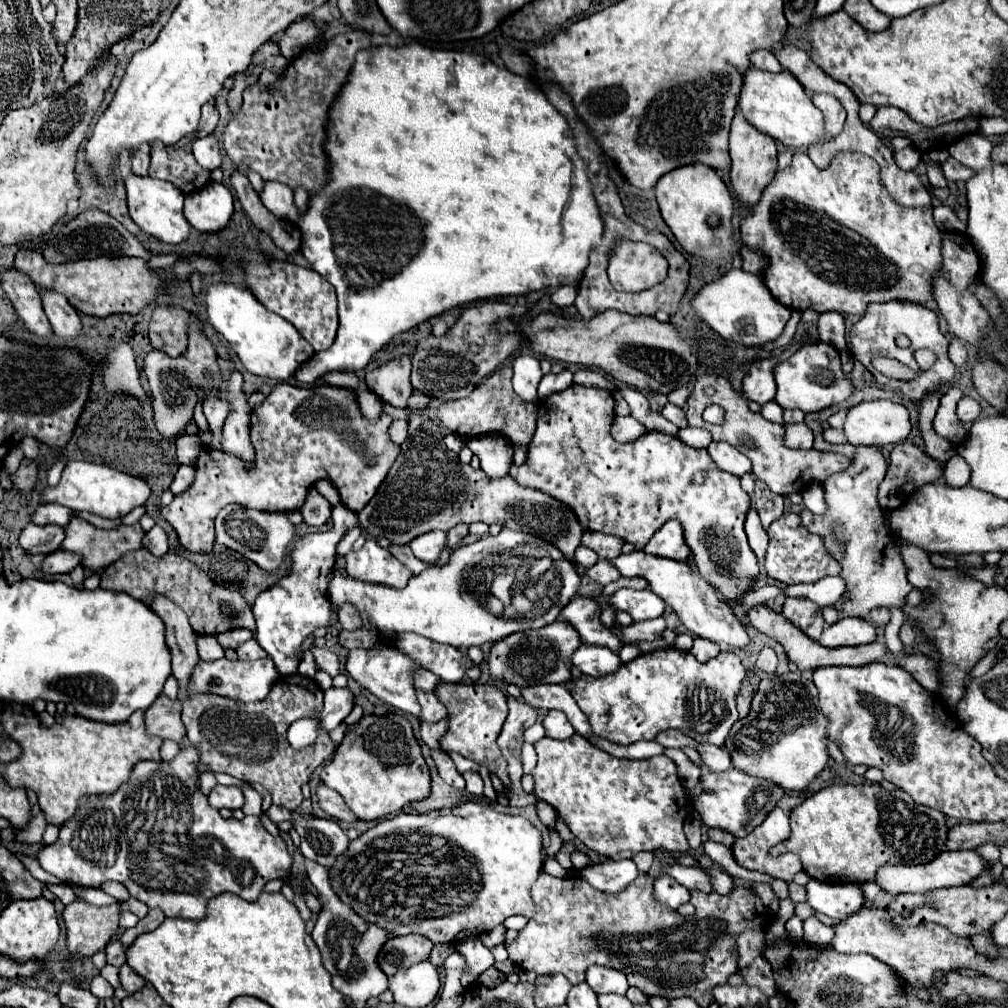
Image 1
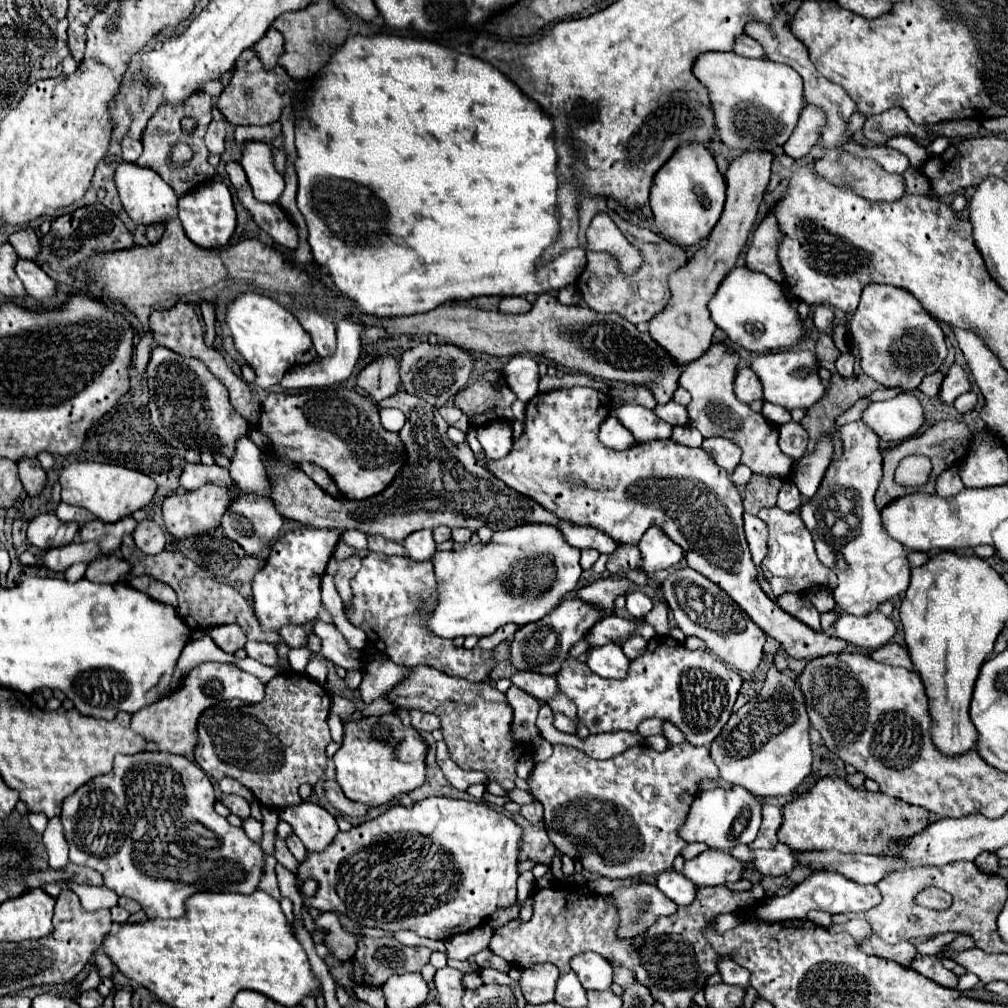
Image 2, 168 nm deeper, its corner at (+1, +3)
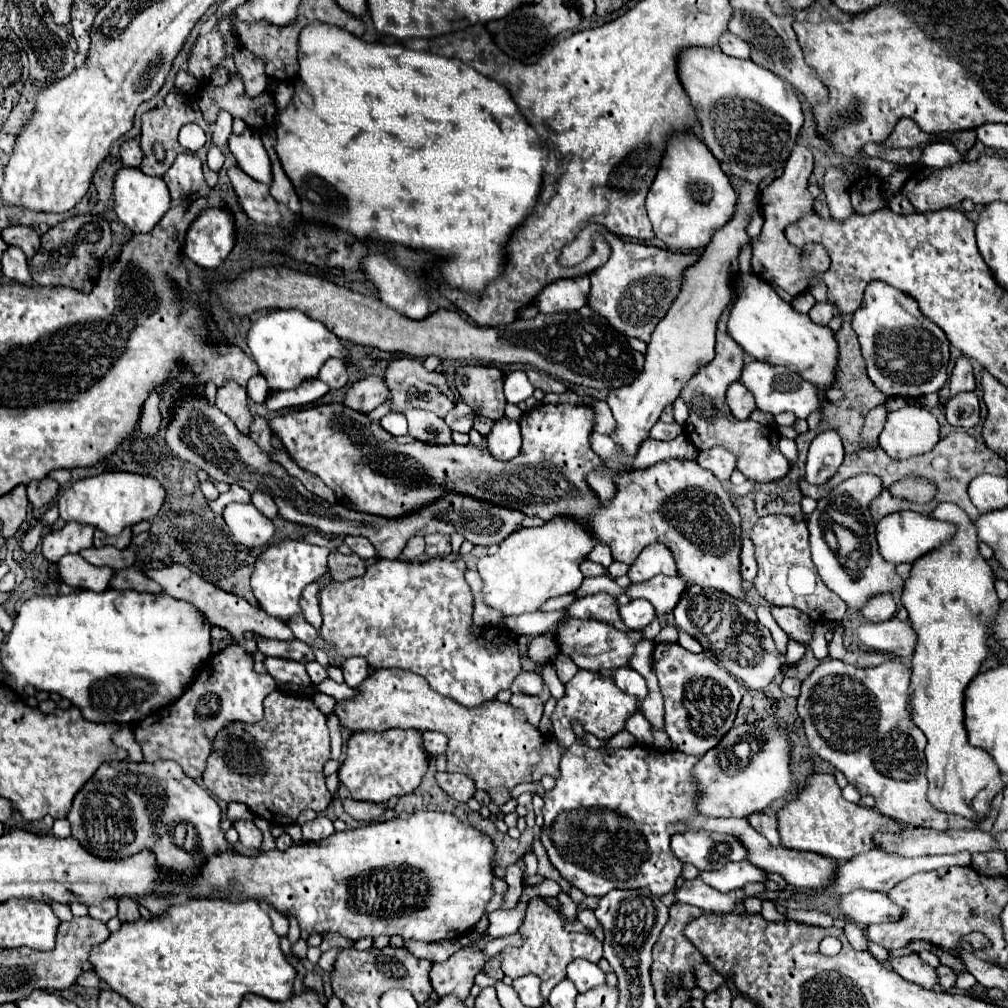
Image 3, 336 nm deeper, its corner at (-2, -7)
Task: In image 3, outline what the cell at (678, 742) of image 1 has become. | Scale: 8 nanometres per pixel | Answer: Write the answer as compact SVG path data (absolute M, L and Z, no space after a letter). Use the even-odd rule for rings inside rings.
M640 710L628 720L628 728L626 730L636 736L640 746L652 746L652 742L654 742L654 738L652 738L652 724L644 718L644 714Z

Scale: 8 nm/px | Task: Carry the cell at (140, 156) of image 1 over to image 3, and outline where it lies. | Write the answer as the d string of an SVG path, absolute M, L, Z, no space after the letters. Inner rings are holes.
M126 140L126 142L122 142L122 146L120 146L120 158L122 158L124 166L138 168L140 162L142 162L142 150L140 150L138 140Z

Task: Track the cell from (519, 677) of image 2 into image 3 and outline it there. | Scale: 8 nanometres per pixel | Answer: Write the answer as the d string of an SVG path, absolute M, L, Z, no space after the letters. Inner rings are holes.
M522 672L510 686L514 694L530 694L530 696L540 696L544 690L544 680L538 672Z

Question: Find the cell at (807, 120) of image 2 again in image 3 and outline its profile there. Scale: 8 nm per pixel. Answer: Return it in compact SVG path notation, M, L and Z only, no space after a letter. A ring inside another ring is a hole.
M796 144L788 162L786 162L786 170L780 178L776 178L768 188L762 190L762 208L764 208L764 226L758 238L752 240L752 272L756 272L756 276L760 276L764 282L778 286L782 290L786 290L792 296L798 296L806 286L804 286L804 278L812 272L812 270L826 270L830 266L828 262L828 254L824 254L822 246L816 244L808 244L804 248L804 260L800 256L800 250L796 246L792 246L786 236L784 236L784 228L796 220L800 220L804 214L812 212L812 194L808 192L808 178L812 174L812 150L804 144Z

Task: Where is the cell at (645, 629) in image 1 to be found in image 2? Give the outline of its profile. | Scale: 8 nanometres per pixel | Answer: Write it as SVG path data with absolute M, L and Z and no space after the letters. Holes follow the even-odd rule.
M613 614L597 620L597 624L593 624L593 628L587 632L585 638L589 640L589 648L595 648L595 646L605 646L607 642L623 644L633 633L643 636L646 640L656 635L654 628L644 619L637 625Z

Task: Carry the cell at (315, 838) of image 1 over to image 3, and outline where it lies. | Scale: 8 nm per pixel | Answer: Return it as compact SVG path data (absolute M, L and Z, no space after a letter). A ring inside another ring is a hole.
M318 816L310 822L304 822L300 828L302 828L302 840L304 842L318 842L318 840L324 840L324 838L334 834L332 820L326 816Z

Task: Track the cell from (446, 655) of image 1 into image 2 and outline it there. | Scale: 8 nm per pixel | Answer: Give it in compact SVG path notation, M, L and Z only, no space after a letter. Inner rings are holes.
M369 552L369 556L363 558L361 570L351 578L353 598L345 606L345 616L353 626L365 630L369 642L395 664L425 664L445 672L447 676L465 678L469 682L487 680L497 664L493 650L483 650L479 646L467 650L463 646L455 646L451 640L441 640L417 624L417 608L421 608L419 600L431 596L433 588L437 588L437 582L431 560L415 562L409 560L409 556L385 556Z

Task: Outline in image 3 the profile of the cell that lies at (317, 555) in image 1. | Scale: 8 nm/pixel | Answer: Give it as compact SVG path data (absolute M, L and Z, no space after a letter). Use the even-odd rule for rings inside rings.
M282 540L278 544L272 544L270 548L266 548L258 556L254 574L250 578L252 592L254 592L260 608L266 614L276 616L282 622L290 622L290 618L300 616L302 614L302 608L300 608L302 590L328 570L328 566L326 566L328 554L330 554L328 548L314 546L304 540Z

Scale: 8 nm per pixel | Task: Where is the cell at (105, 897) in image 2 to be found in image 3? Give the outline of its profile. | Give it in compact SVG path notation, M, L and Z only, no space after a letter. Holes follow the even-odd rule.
M106 898L106 902L100 902L96 906L88 906L88 914L96 920L102 920L102 922L108 922L110 918L116 916L116 900L114 898Z

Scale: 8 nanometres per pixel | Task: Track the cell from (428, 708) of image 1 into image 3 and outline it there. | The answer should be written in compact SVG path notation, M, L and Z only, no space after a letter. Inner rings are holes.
M424 732L422 740L424 740L426 752L434 754L434 756L442 754L446 750L446 744L448 744L448 738L442 732Z

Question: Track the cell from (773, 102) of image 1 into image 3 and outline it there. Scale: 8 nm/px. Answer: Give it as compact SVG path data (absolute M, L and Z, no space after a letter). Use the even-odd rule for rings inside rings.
M684 50L680 82L696 106L704 142L726 174L762 182L784 166L804 124L804 112L790 82L752 60L728 58L720 50Z

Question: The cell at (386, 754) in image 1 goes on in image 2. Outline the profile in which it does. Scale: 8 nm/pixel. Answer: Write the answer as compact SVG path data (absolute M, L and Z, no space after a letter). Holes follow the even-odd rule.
M391 712L383 716L369 716L345 722L345 738L335 752L333 762L337 768L337 782L349 800L367 806L383 806L397 794L411 792L425 780L425 754L427 744L419 732L405 726L401 718Z

